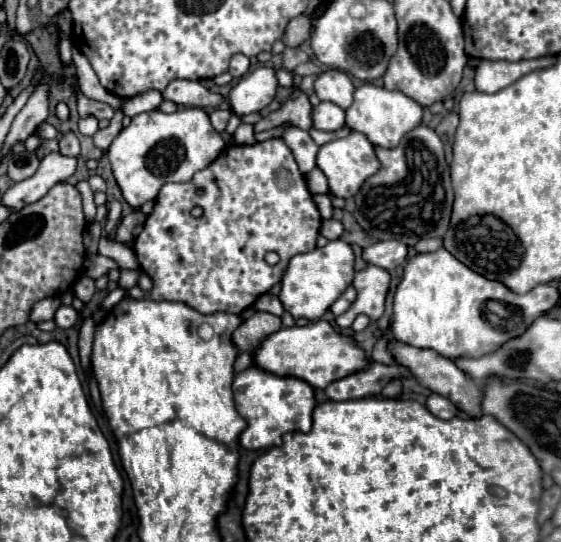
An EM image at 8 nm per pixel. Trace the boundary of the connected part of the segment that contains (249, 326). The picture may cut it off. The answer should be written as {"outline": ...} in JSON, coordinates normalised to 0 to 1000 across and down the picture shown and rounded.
{"outline":[[[458,574],[451,585],[437,589],[415,614],[415,633],[430,648],[451,648],[469,622],[501,607],[501,589],[494,581]]]}

